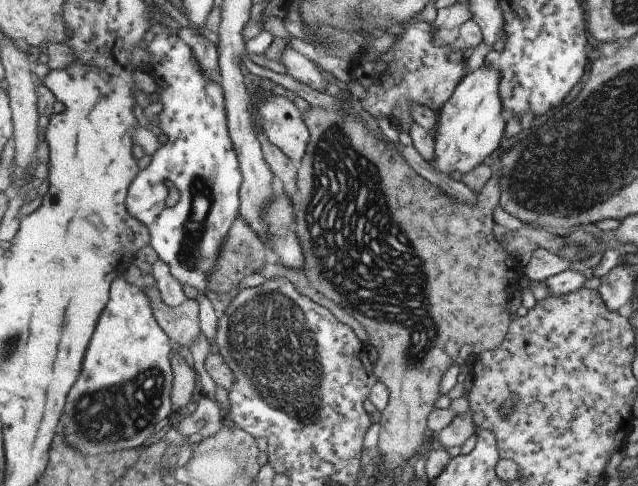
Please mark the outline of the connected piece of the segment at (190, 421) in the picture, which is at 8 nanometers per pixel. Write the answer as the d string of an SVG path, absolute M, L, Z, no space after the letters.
M202 393L197 396L197 409L181 420L177 427L185 438L188 436L191 438L195 433L212 438L222 430L225 412L213 397Z

